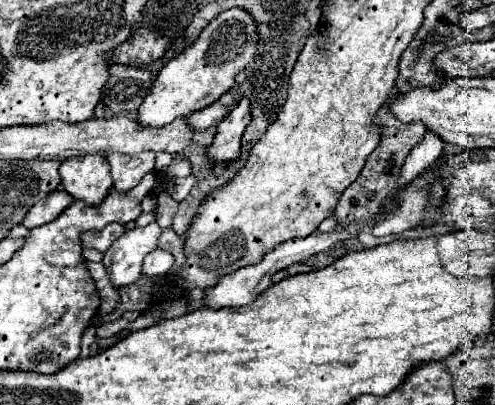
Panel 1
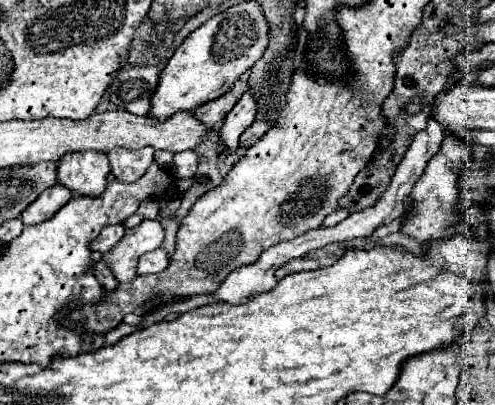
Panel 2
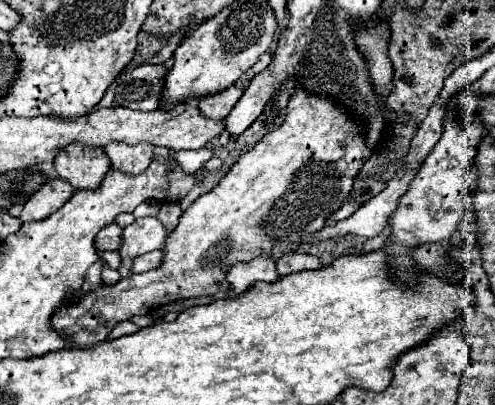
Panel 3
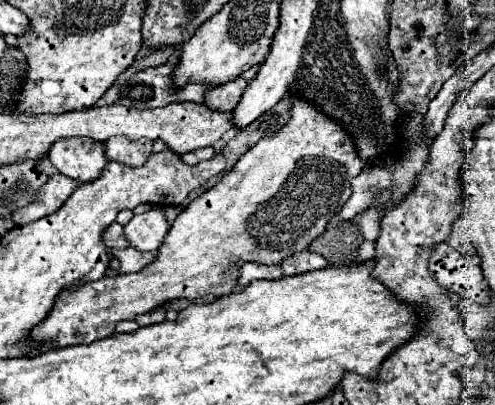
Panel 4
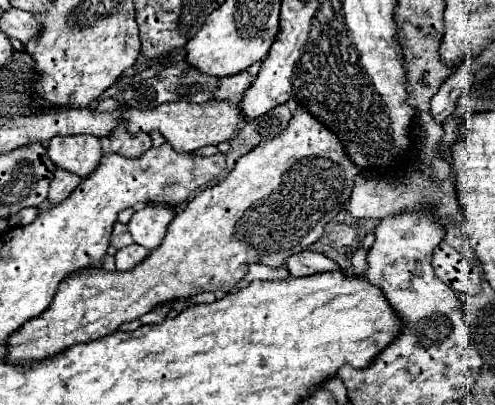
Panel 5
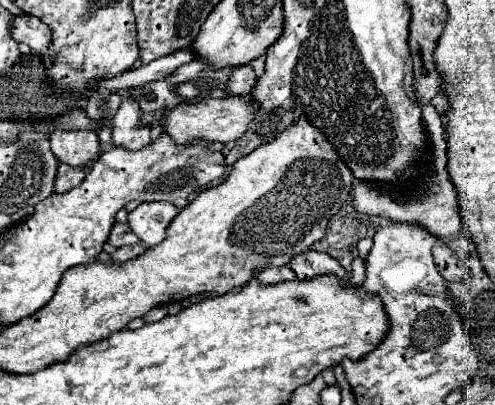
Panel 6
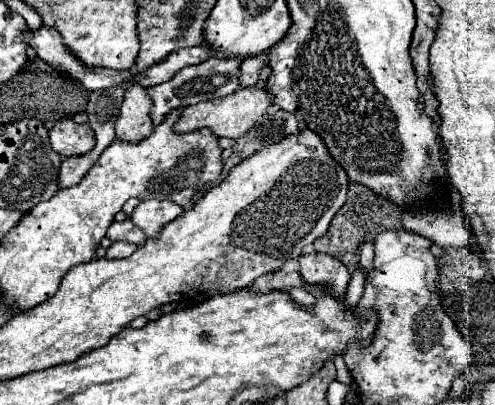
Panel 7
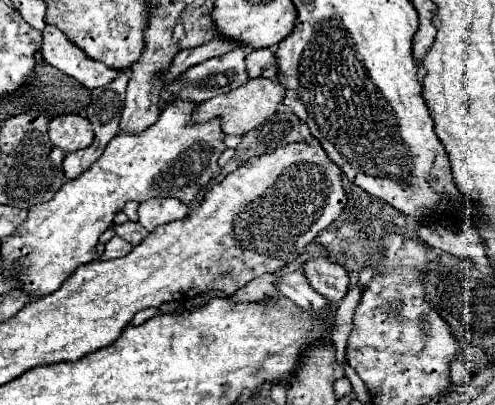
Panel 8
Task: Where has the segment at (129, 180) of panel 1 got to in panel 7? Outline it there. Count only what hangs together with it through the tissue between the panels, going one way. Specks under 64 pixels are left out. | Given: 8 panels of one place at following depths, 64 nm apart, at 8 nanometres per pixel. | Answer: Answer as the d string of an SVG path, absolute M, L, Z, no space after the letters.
M130 84L126 88L124 102L116 120L116 138L124 142L140 142L152 134L152 118L148 116L148 94L146 88Z

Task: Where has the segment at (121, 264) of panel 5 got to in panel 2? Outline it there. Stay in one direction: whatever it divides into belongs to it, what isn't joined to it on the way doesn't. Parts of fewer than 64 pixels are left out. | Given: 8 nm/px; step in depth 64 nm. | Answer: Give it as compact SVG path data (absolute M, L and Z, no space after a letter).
M162 248L144 254L138 262L138 274L158 274L168 268L168 252Z

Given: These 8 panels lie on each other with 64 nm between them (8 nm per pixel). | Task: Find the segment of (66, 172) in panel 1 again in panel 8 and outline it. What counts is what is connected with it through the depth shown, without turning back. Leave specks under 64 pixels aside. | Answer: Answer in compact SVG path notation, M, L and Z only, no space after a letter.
M64 114L64 116L56 116L54 120L50 120L48 136L52 144L56 144L60 150L76 152L92 144L94 130L86 118L80 118L78 114Z

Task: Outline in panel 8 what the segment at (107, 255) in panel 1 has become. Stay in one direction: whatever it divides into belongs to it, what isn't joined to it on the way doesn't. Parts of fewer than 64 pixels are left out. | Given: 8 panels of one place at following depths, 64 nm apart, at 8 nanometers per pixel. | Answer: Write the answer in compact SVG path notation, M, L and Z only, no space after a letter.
M150 198L150 200L140 204L140 208L138 208L138 222L148 232L152 232L156 226L162 226L162 224L186 218L188 212L190 212L190 206L182 204L180 200Z

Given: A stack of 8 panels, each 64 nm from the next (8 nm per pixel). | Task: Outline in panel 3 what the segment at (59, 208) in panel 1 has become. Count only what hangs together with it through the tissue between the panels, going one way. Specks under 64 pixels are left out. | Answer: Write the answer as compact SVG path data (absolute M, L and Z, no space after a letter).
M52 178L48 184L44 184L44 188L40 188L40 192L34 192L30 196L30 200L24 204L18 218L22 222L44 220L50 214L54 214L58 208L62 208L72 194L74 194L74 188L66 180Z

